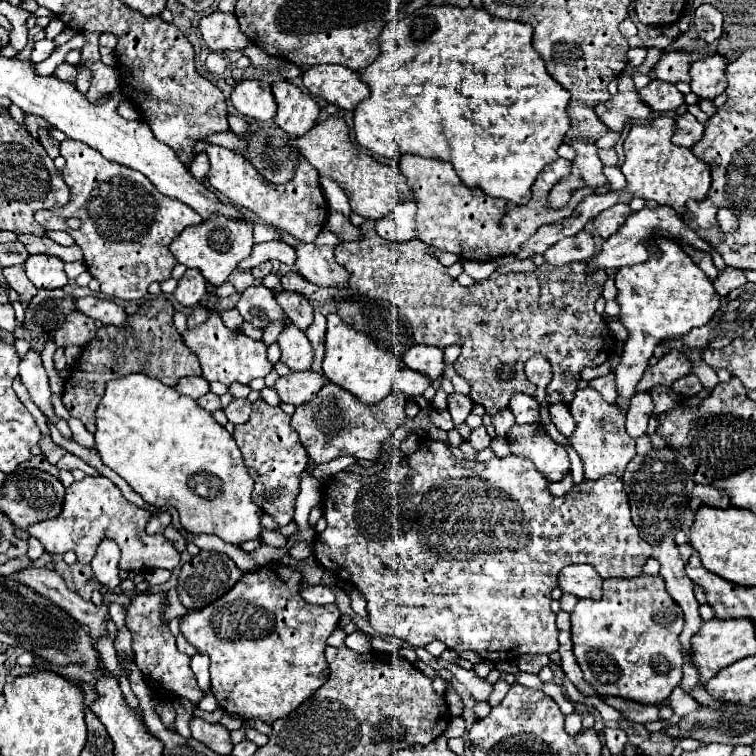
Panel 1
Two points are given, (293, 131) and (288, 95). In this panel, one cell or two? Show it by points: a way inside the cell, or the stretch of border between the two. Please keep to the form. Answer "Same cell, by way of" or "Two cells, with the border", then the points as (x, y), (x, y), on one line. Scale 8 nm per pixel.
Same cell, by way of (299, 111)

